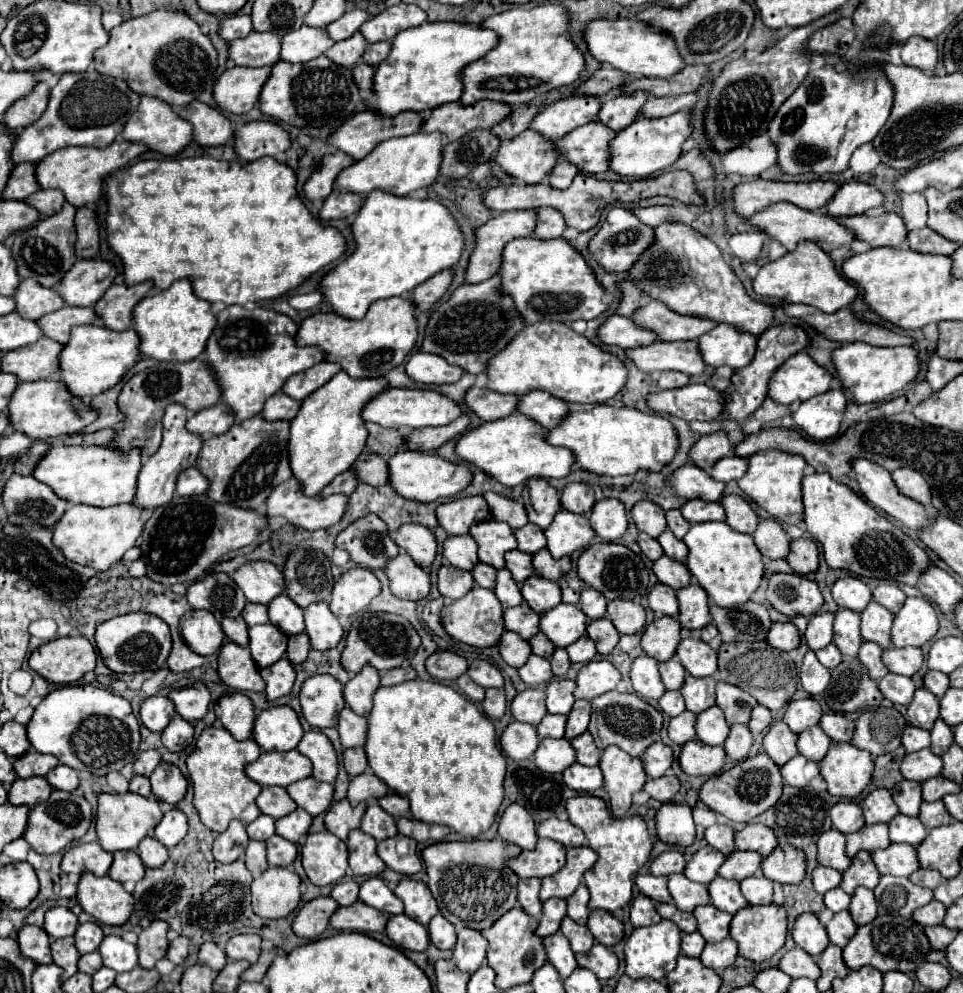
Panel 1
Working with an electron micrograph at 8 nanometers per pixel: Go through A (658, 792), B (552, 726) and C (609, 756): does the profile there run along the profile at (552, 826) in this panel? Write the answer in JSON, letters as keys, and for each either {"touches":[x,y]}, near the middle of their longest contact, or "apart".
{"A":"apart","B":"apart","C":"apart"}

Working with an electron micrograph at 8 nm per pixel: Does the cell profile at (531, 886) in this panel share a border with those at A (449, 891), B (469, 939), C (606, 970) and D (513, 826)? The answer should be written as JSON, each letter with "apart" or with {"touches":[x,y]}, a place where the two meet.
{"A":{"touches":[516,891]},"B":"apart","C":"apart","D":"apart"}

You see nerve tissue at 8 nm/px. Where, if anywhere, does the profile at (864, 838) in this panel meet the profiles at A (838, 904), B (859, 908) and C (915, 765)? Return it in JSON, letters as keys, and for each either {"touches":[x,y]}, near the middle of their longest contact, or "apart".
{"A":"apart","B":"apart","C":"apart"}

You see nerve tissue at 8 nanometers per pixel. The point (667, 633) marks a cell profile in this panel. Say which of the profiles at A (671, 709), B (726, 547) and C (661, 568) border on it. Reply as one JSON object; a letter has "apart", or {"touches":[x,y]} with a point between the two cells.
{"A":"apart","B":"apart","C":"apart"}

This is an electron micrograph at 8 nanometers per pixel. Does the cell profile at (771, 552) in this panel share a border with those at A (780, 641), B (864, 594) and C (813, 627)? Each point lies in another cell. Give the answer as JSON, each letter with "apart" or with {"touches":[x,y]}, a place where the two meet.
{"A":"apart","B":"apart","C":"apart"}

